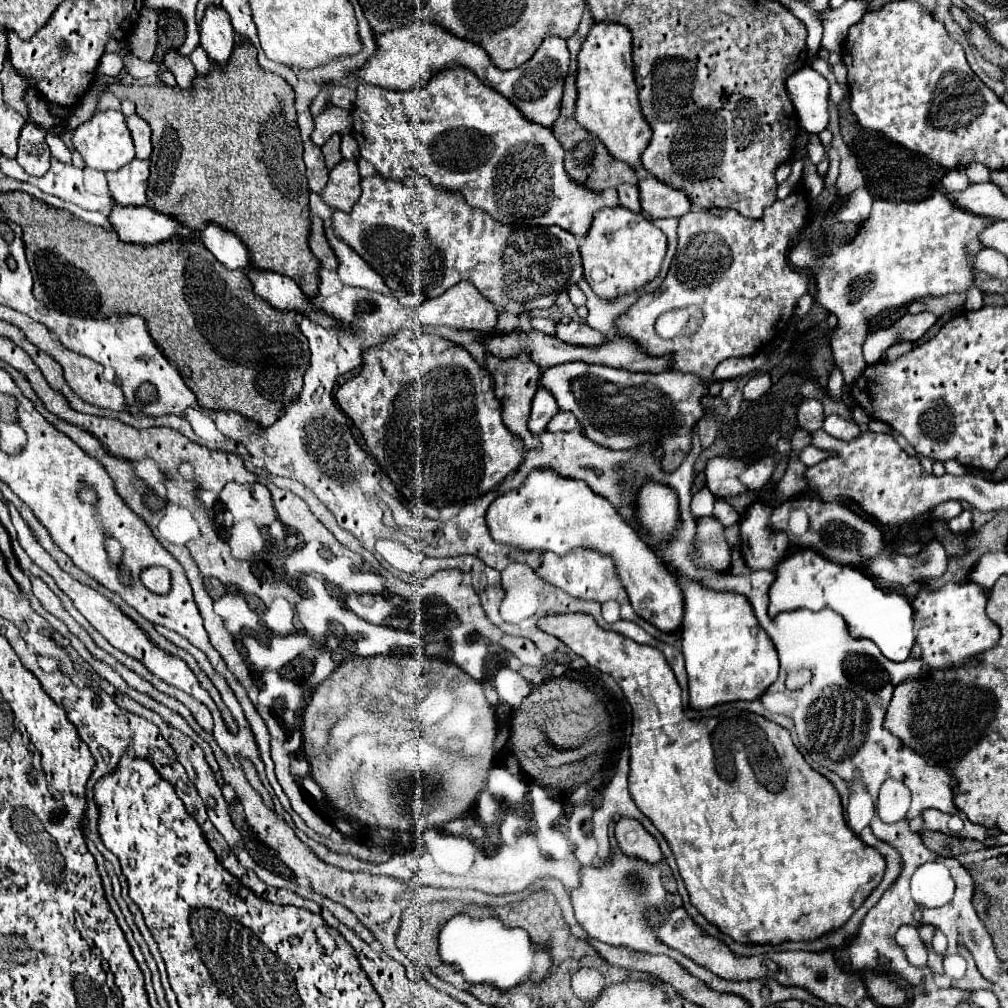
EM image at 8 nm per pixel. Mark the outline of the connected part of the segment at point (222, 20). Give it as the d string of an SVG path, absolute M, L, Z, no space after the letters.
M210 5L204 13L204 19L200 23L200 45L206 49L208 57L214 63L226 63L234 45L236 45L236 33L230 23L230 17L222 7Z

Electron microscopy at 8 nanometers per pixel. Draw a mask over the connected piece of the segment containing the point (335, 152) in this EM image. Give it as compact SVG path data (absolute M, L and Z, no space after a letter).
M334 134L321 147L326 167L328 167L328 169L332 169L332 167L334 167L334 165L336 165L336 163L338 163L340 159L342 159L340 144L341 144L341 136L338 134Z

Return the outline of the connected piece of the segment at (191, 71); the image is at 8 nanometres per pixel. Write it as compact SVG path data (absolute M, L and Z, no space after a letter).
M170 47L170 49L164 53L162 63L164 63L164 65L168 67L168 71L176 77L178 87L188 89L188 87L192 85L192 79L194 79L194 75L196 75L196 69L194 69L194 65L192 65L192 61L190 61L188 57L180 55L178 49Z

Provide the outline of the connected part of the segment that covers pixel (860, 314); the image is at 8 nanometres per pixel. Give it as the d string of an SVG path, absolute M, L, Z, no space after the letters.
M936 191L922 201L892 203L892 201L876 199L872 205L870 217L860 225L858 235L846 245L836 245L828 249L828 245L822 241L822 251L818 251L810 245L810 241L800 241L796 247L792 247L790 261L798 269L806 269L806 267L812 269L816 275L816 287L818 287L816 301L838 317L838 327L832 333L830 347L832 347L836 367L842 371L846 385L852 387L852 383L856 383L862 371L866 369L866 361L862 359L862 343L870 333L872 317L880 315L882 311L912 303L916 299L942 297L948 293L966 293L968 309L982 307L982 291L978 291L974 281L976 271L972 265L972 257L976 255L976 251L986 249L980 243L980 233L990 223L996 223L996 221L984 219L980 215L970 215L968 211L954 207L954 203L946 199L946 193Z

